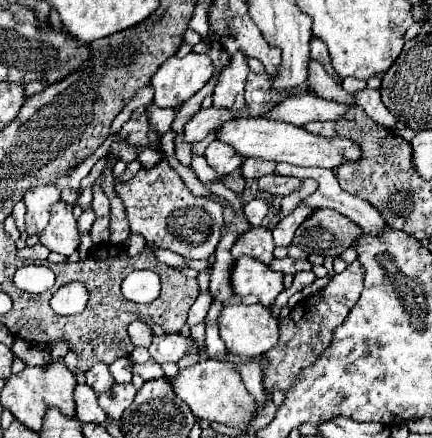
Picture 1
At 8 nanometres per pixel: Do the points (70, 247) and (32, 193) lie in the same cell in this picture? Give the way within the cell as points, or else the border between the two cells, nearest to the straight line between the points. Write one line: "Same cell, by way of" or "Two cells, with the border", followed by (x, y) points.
Two cells, with the border (39, 237), (41, 235), (41, 232), (45, 230), (46, 225), (49, 223), (49, 208), (55, 202), (57, 202), (57, 200), (60, 199)

